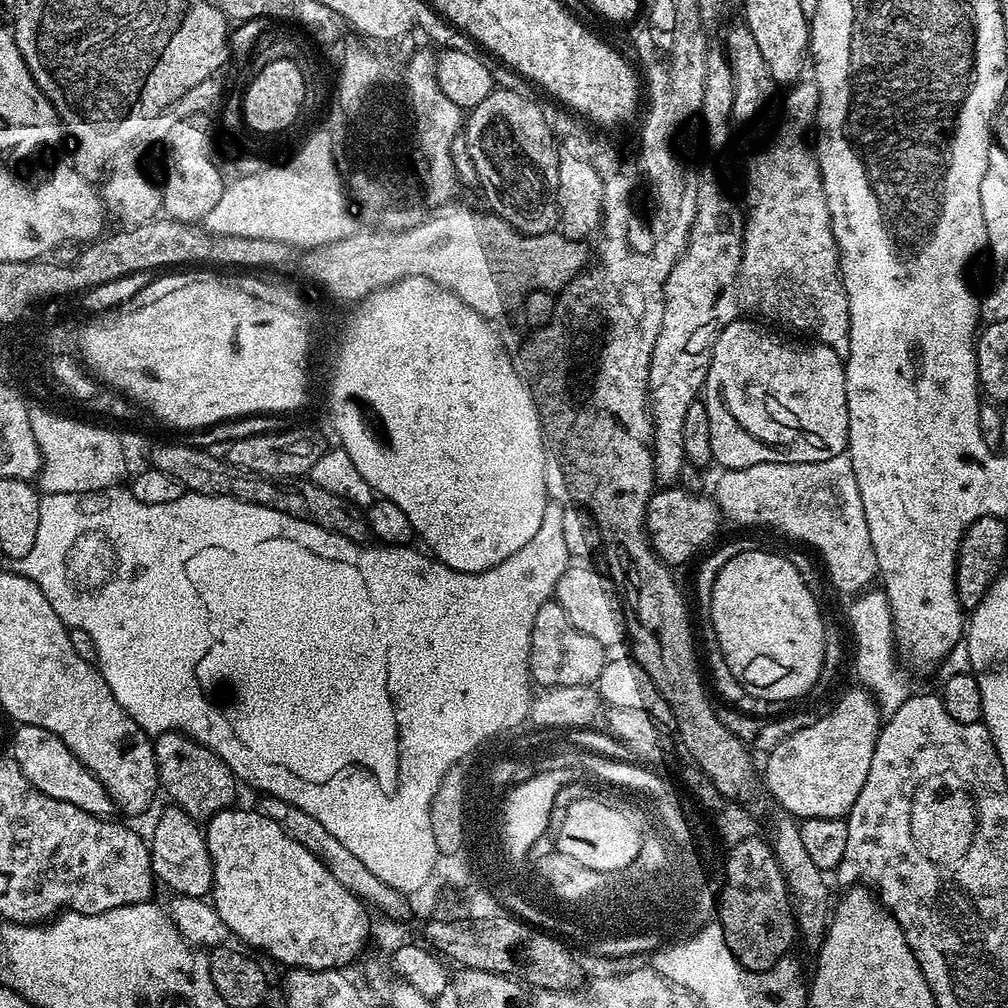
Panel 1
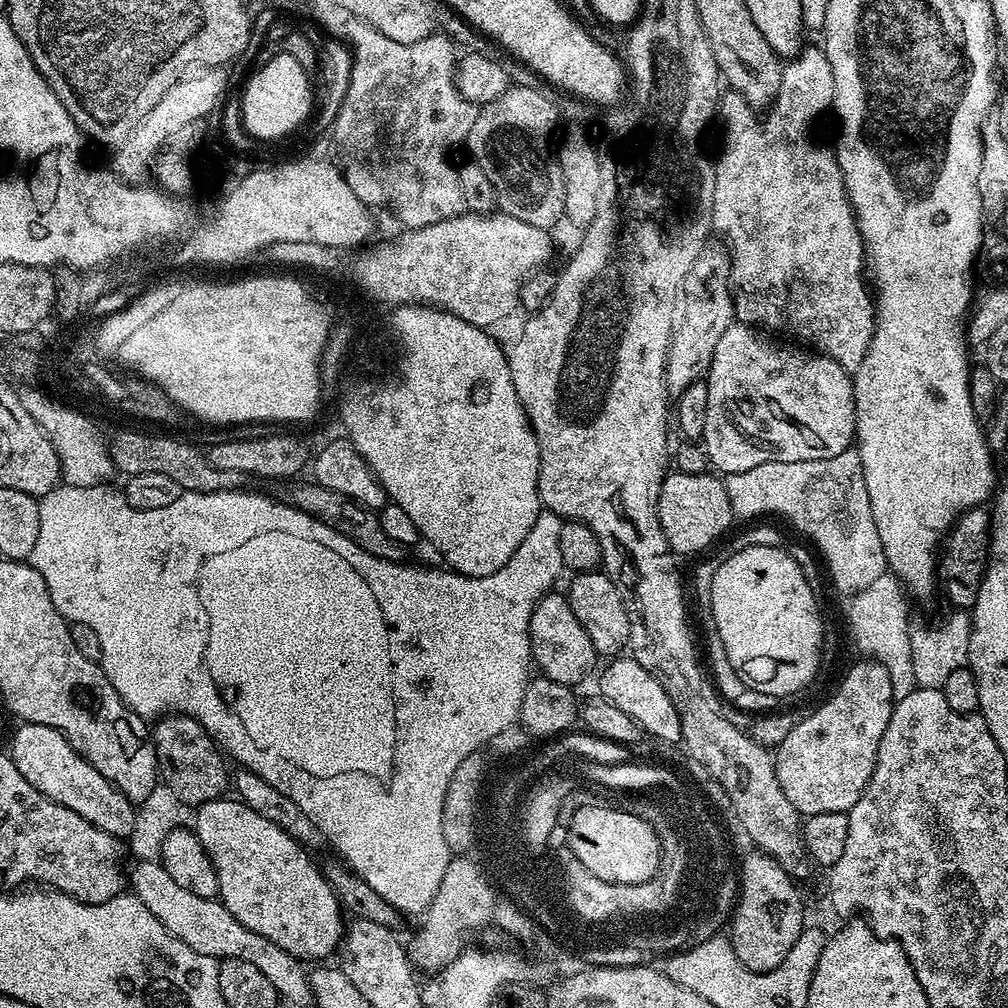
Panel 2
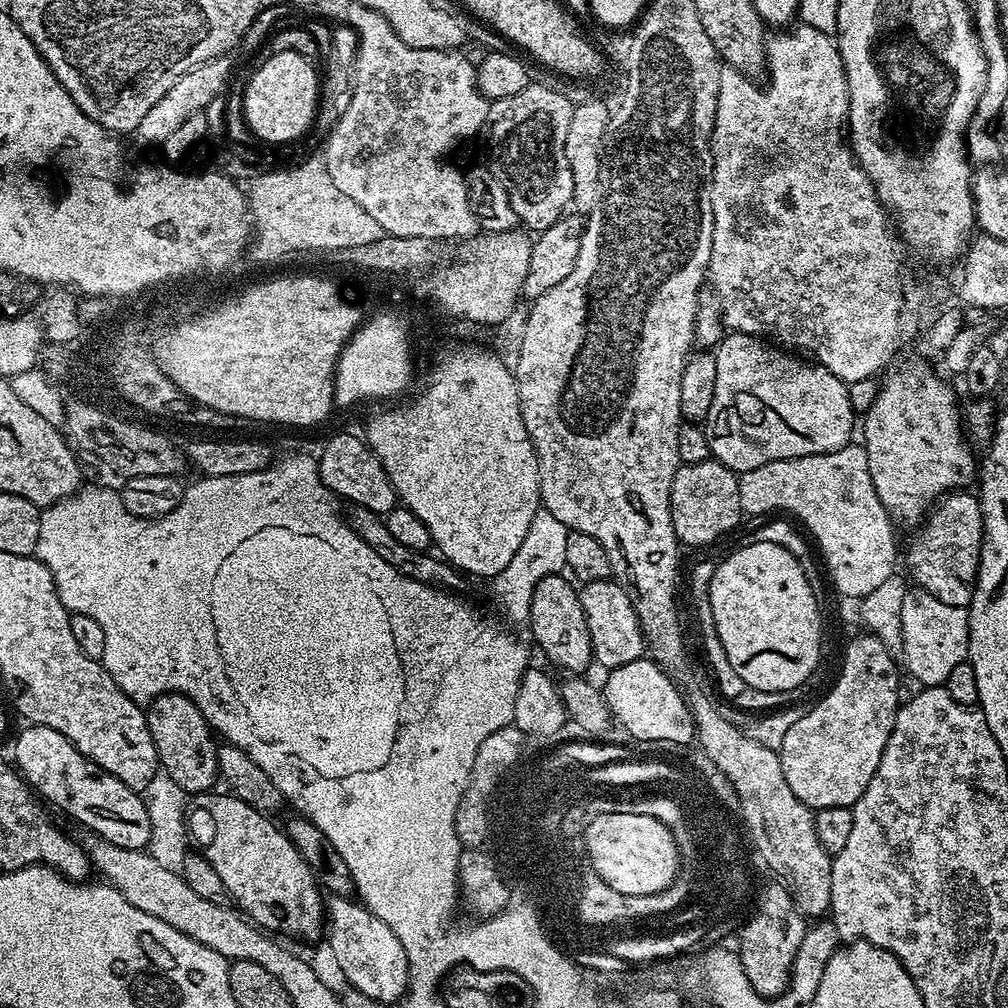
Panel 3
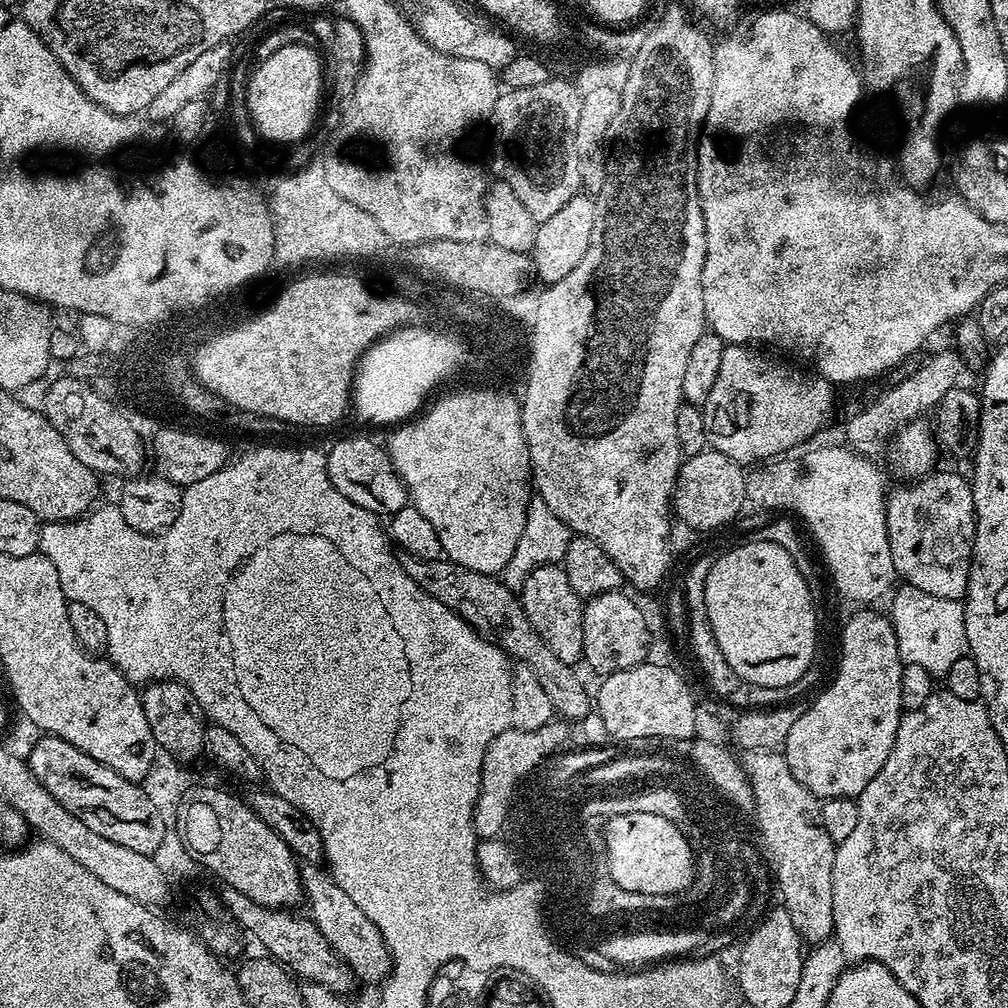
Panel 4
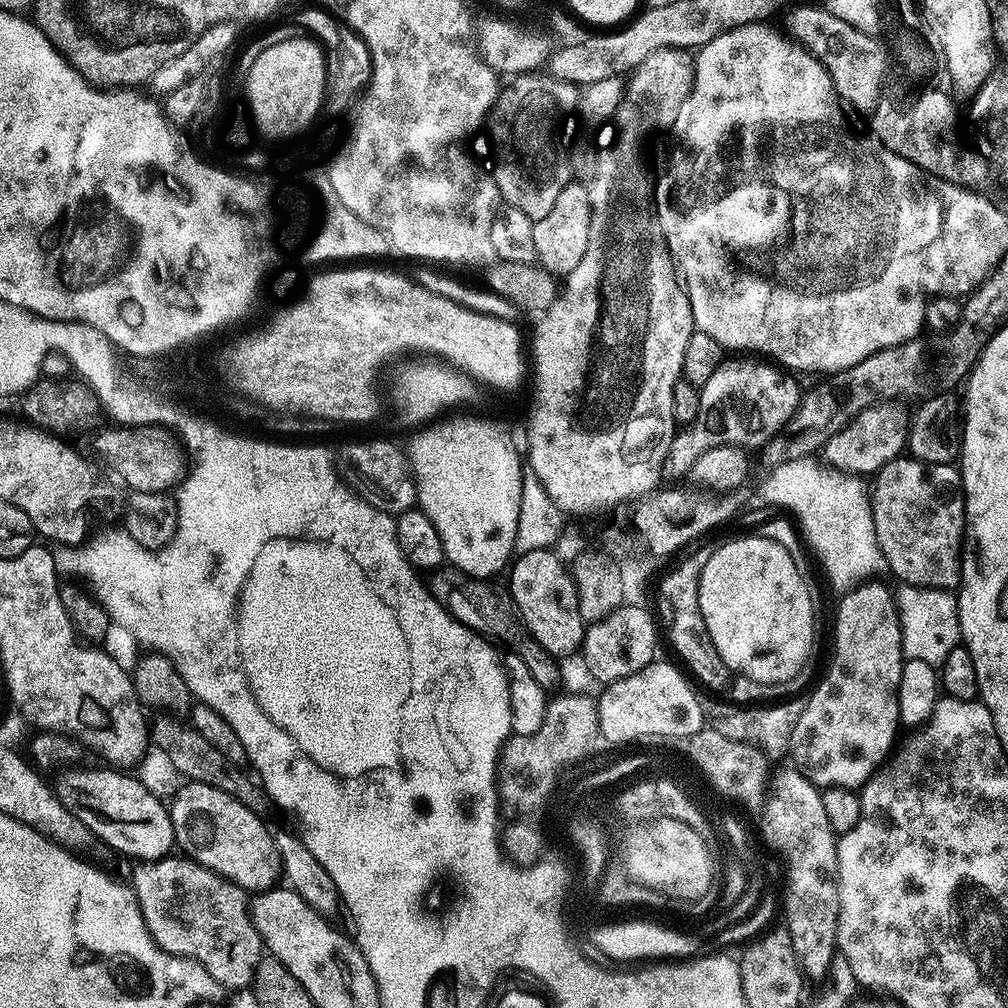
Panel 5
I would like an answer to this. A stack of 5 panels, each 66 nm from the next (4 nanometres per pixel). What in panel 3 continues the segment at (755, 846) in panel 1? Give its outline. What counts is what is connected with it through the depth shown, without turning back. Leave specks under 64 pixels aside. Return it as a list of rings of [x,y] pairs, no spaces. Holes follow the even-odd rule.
[[[772,882],[761,894],[756,909],[751,909],[750,915],[743,921],[738,932],[738,955],[746,970],[746,978],[750,978],[750,986],[754,986],[758,994],[774,997],[784,993],[788,986],[788,978],[792,974],[792,963],[798,954],[798,946],[802,946],[805,931],[806,918],[798,910],[787,887],[783,883]]]

